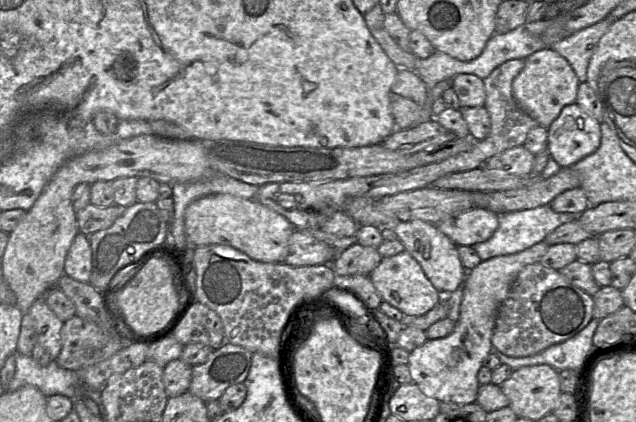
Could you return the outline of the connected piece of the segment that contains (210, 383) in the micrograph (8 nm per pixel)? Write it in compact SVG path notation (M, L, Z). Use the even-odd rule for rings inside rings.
M224 343L205 363L192 366L188 391L205 402L219 399L229 386L245 381L252 356L253 353L244 347Z

